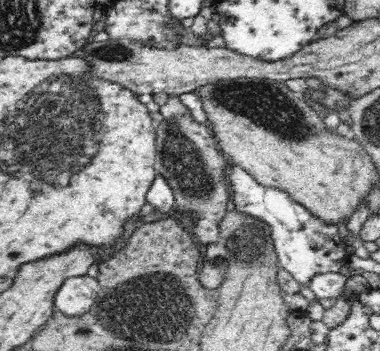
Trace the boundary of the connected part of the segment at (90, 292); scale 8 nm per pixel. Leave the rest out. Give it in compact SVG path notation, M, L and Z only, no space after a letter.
M87 274L66 279L54 293L54 309L64 317L81 317L91 311L100 285Z

